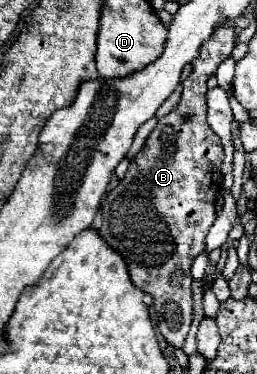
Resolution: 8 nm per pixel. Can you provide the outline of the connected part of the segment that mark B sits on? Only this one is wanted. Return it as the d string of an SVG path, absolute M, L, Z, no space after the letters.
M223 24L207 44L201 46L201 54L191 62L193 72L187 80L183 80L183 96L173 112L163 116L155 130L149 134L143 148L135 154L129 164L129 170L123 180L103 198L103 226L101 236L123 254L129 266L131 282L153 296L153 306L159 316L159 332L173 348L183 348L185 336L191 326L191 264L199 252L205 250L205 238L215 222L215 200L223 186L221 162L223 162L223 146L211 126L207 126L207 78L215 74L217 66L231 54L235 46L235 26Z

